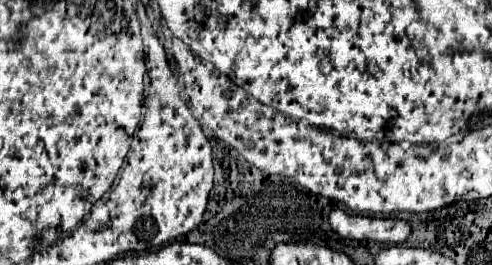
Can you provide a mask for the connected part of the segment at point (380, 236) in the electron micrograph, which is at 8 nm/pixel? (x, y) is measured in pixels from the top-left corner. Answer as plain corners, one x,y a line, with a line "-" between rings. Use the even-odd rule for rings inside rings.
335,208
329,216
331,228
347,240
375,240
401,244
411,234
411,224
399,218
377,218
363,214
349,214

